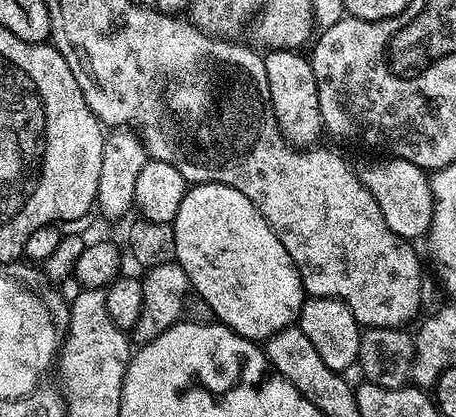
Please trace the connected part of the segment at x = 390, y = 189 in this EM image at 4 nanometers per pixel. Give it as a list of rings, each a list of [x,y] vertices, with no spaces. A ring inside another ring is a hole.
[[[377,156],[374,162],[360,167],[359,177],[363,188],[375,196],[375,204],[379,204],[379,212],[383,212],[383,220],[387,220],[387,228],[400,238],[410,240],[424,239],[429,233],[431,216],[433,215],[433,193],[429,187],[430,175],[402,158]]]

